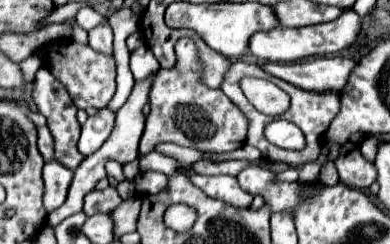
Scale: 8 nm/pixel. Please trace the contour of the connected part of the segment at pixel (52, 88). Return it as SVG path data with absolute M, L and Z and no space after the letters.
M39 68L35 82L33 82L31 96L33 96L33 102L37 106L37 112L47 118L47 128L51 130L53 140L55 140L55 160L59 164L63 164L65 168L75 170L85 160L85 156L77 150L77 140L79 140L79 132L81 132L81 126L79 126L77 116L75 116L77 106L73 104L73 100L69 100L67 92L61 88L61 84L57 84L57 80L45 68Z

